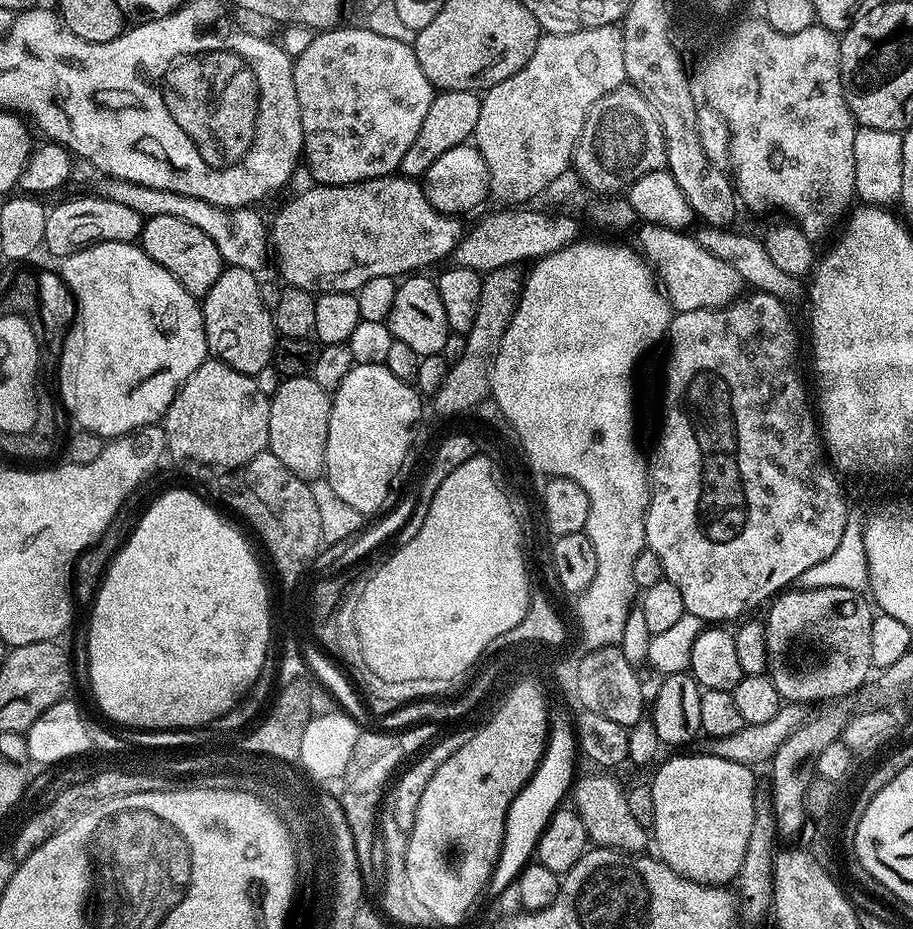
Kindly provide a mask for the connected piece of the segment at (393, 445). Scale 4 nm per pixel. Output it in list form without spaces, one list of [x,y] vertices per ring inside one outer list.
[[[382,364],[353,366],[332,396],[324,472],[334,494],[365,518],[389,503],[392,483],[412,448],[412,427],[420,420],[420,403],[422,397],[415,387],[394,378]]]

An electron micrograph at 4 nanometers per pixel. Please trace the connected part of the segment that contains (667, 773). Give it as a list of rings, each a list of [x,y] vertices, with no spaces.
[[[699,755],[672,756],[653,774],[650,787],[654,798],[654,822],[650,832],[654,837],[654,848],[656,844],[660,851],[657,852],[659,859],[669,864],[685,880],[707,886],[724,886],[735,881],[742,858],[746,858],[746,841],[750,838],[754,815],[753,769],[726,758]]]

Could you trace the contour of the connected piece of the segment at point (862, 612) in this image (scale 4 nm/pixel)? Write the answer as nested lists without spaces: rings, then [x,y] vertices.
[[[800,588],[793,596],[787,596],[771,605],[764,624],[770,675],[774,686],[778,686],[781,701],[810,706],[814,700],[836,700],[858,691],[867,682],[868,672],[873,671],[870,658],[873,605],[867,599],[864,601],[860,592],[845,588]]]

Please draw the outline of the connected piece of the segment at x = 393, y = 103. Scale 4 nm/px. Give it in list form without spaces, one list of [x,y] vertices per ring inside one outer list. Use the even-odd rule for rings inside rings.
[[[337,26],[329,28],[328,31],[317,31],[313,40],[299,49],[298,55],[292,62],[292,73],[294,74],[294,94],[298,94],[298,110],[302,118],[302,134],[304,135],[303,159],[308,159],[308,172],[313,176],[317,185],[321,184],[357,184],[363,180],[373,180],[379,176],[393,175],[399,169],[402,156],[409,149],[410,144],[418,135],[418,130],[425,121],[426,112],[434,97],[432,83],[422,74],[422,66],[418,66],[415,47],[411,44],[403,44],[394,38],[382,37],[367,26],[361,28],[344,28]]]

